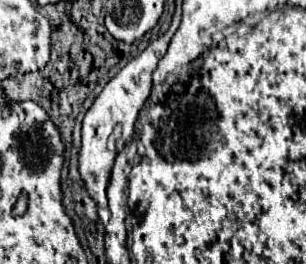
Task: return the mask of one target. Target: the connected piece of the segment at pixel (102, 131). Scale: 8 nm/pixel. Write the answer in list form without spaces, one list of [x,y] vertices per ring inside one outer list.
[[[135,58],[121,68],[121,72],[107,82],[101,94],[95,98],[93,106],[83,118],[83,144],[79,154],[79,174],[85,182],[89,196],[101,206],[107,208],[107,186],[111,180],[111,170],[117,152],[131,140],[135,132],[135,122],[141,106],[151,92],[151,74],[155,68],[135,68]]]

